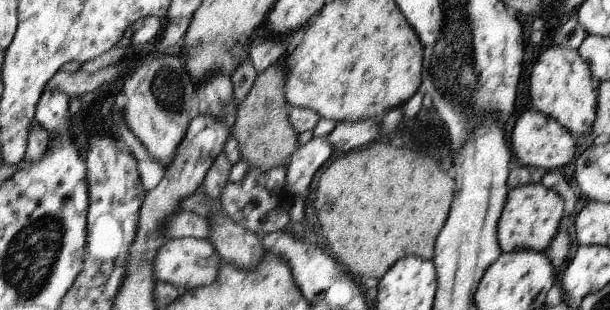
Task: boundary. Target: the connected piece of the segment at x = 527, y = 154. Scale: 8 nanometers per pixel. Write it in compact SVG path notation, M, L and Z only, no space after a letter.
M533 108L518 117L512 129L511 140L511 153L516 156L517 162L522 166L536 167L546 171L560 170L576 155L575 137L570 131L552 117Z

